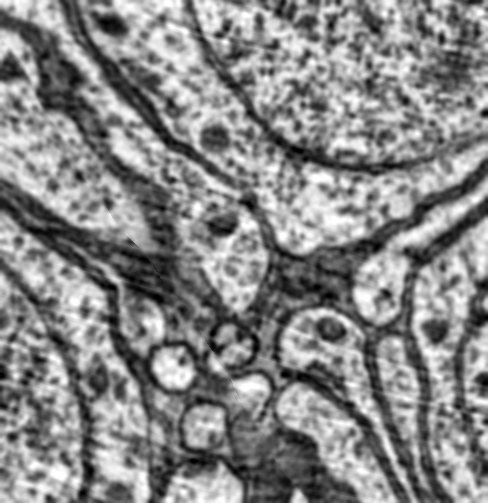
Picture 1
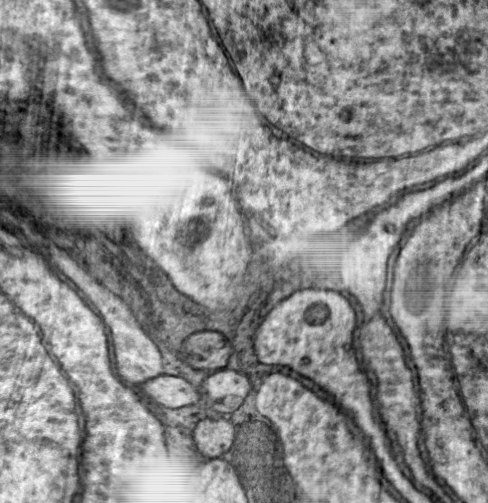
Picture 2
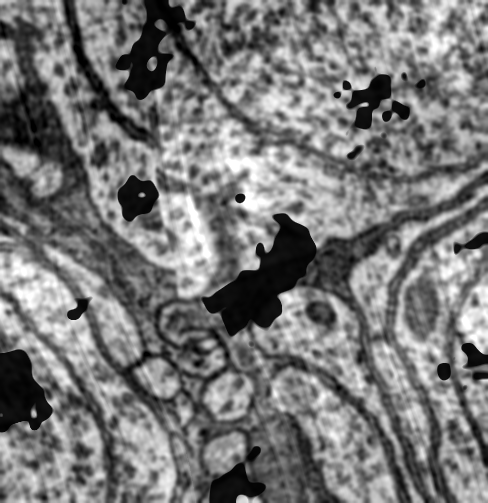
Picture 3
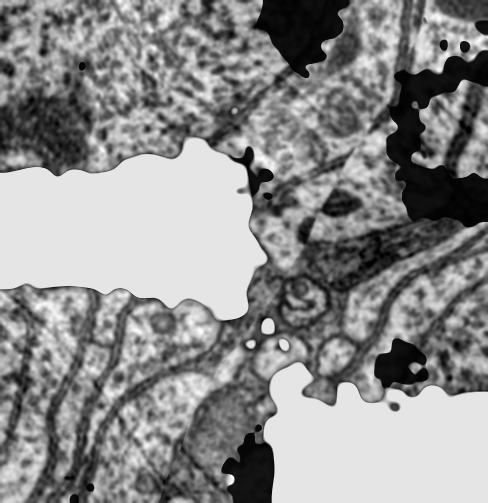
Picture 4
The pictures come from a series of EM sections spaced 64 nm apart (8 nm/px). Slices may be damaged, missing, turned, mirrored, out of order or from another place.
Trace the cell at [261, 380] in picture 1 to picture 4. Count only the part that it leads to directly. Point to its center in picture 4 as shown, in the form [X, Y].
[282, 358]

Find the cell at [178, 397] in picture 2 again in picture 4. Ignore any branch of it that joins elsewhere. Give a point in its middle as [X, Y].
[337, 354]

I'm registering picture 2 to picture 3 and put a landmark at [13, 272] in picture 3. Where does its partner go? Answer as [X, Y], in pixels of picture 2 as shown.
[34, 289]

